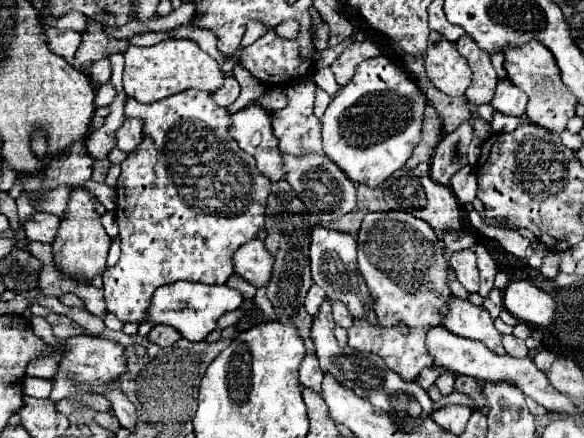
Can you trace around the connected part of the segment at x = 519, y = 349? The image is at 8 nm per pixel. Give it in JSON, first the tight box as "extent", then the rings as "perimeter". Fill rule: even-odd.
{"extent":[502,334,530,358],"perimeter":[[[512,334],[502,336],[502,340],[504,340],[504,348],[506,348],[506,352],[510,356],[514,356],[514,358],[528,358],[530,356],[530,350],[526,348],[524,340],[520,340],[520,338],[512,336]]]}

